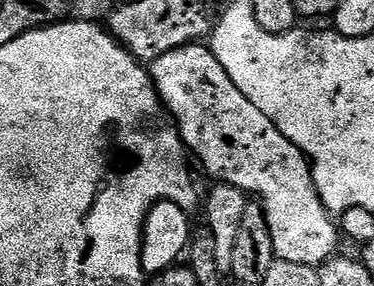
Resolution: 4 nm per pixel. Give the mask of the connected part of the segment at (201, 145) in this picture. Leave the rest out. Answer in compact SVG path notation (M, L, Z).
M208 44L184 45L175 51L167 51L167 55L159 55L159 59L151 63L151 76L161 102L185 140L186 150L191 151L196 160L197 157L201 160L206 175L214 177L214 182L234 185L236 189L258 197L254 198L265 213L276 260L320 267L338 252L339 229L313 185L309 158L283 135L283 131L279 131L279 127L275 127L275 123L271 123L271 119L267 119L267 115L263 115L263 111L259 111L259 107L255 107L255 103L251 103L251 99L247 99L247 95L243 95L243 91L239 91L239 87L235 87L235 83L231 83L231 75L223 71Z

